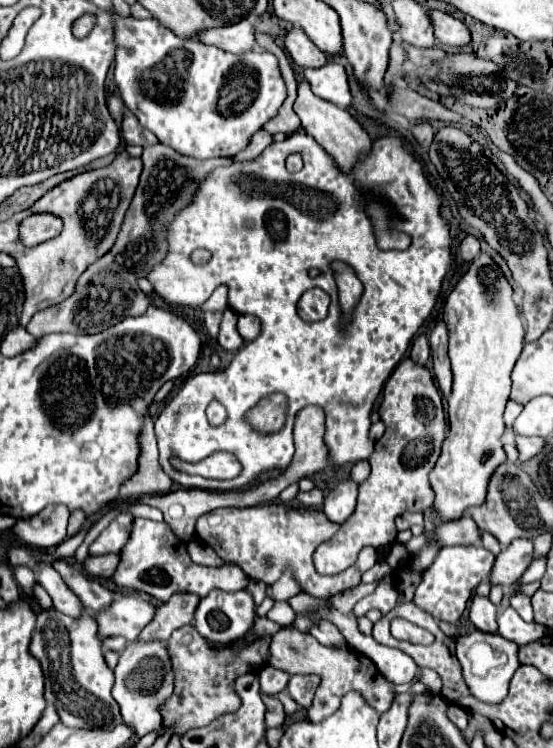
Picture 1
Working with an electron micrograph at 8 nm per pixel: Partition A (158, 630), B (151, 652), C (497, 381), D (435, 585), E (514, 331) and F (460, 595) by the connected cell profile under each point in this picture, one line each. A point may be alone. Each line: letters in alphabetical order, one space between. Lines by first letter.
A
B
C E
D F

